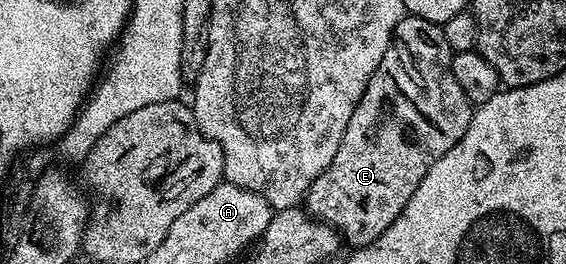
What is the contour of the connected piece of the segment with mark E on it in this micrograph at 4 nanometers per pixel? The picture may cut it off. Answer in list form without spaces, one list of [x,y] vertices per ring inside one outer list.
[[[406,16],[401,18],[399,24],[394,28],[393,39],[389,42],[383,60],[379,60],[379,68],[375,68],[375,72],[369,77],[369,83],[355,112],[351,112],[351,120],[347,120],[347,132],[343,132],[343,140],[339,140],[339,148],[335,152],[331,164],[327,164],[325,171],[313,181],[303,199],[304,209],[309,217],[320,219],[333,227],[346,243],[350,242],[350,247],[369,246],[380,234],[387,232],[387,228],[391,226],[395,216],[399,216],[403,212],[407,200],[411,200],[415,188],[419,188],[419,180],[423,180],[423,176],[427,176],[431,164],[435,164],[435,160],[439,160],[447,152],[451,152],[451,148],[455,148],[455,144],[461,142],[463,132],[467,132],[467,124],[473,118],[474,107],[463,92],[463,88],[459,88],[459,82],[455,80],[455,76],[451,72],[453,56],[454,51],[450,50],[442,27],[431,24],[427,20]]]

